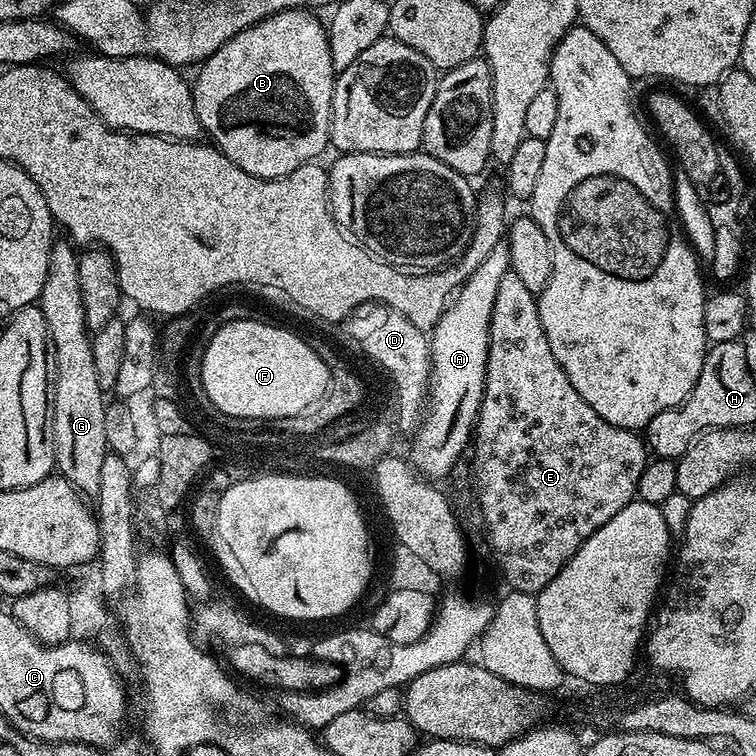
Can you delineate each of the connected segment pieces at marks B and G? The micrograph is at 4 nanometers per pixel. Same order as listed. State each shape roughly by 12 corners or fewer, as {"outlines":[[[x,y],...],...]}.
{"outlines":[[[275,12],[199,65],[207,139],[254,178],[330,144],[328,29]],[[53,243],[38,306],[52,339],[54,454],[81,494],[98,490],[105,389],[77,249]]]}

